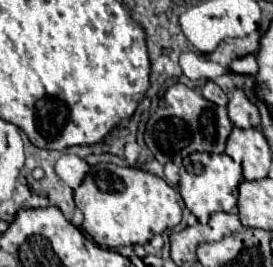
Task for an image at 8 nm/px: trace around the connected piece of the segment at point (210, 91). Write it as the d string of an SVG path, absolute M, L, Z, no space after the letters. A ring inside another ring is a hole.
M206 81L206 83L202 85L202 95L204 95L208 101L212 101L212 103L216 103L216 105L222 105L222 107L228 103L226 93L224 93L214 81Z

